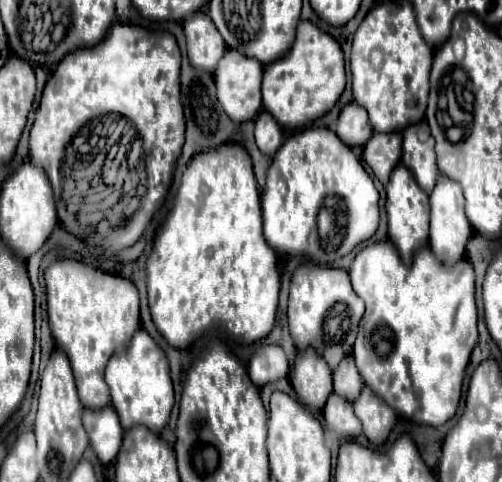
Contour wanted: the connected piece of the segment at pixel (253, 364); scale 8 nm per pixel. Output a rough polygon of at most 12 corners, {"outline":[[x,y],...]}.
{"outline":[[261,346],[249,362],[257,388],[287,378],[281,346]]}

